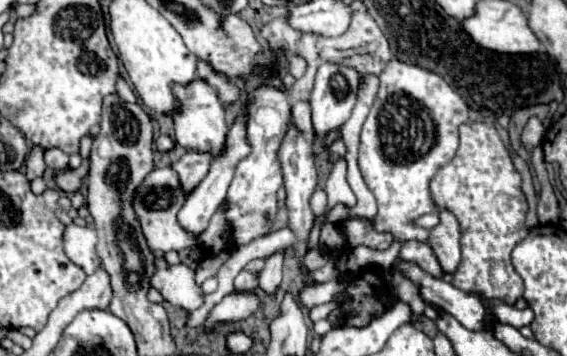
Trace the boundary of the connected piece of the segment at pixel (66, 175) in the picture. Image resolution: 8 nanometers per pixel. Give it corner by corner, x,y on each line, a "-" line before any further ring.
83,164
83,166
77,168
77,170
63,170
63,172
57,172
57,174
55,174
55,182
57,182
57,186
59,186
63,192
73,194
73,192
79,190
79,186
81,186
85,174
87,174
87,166

